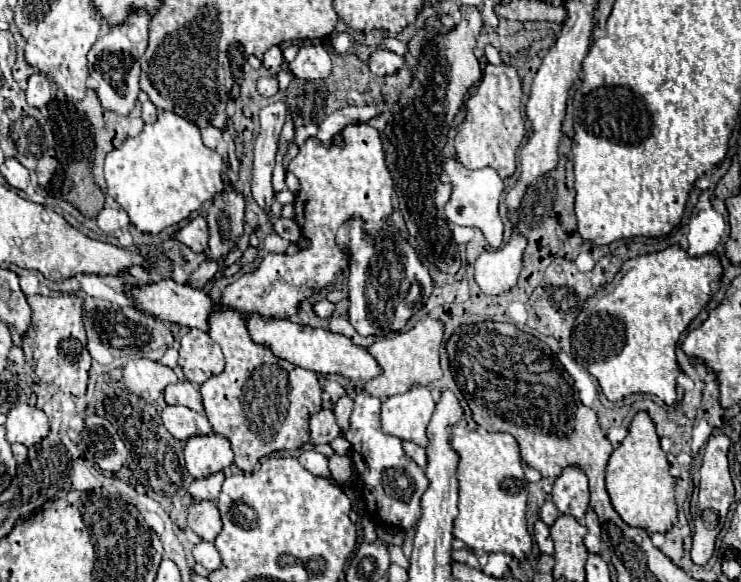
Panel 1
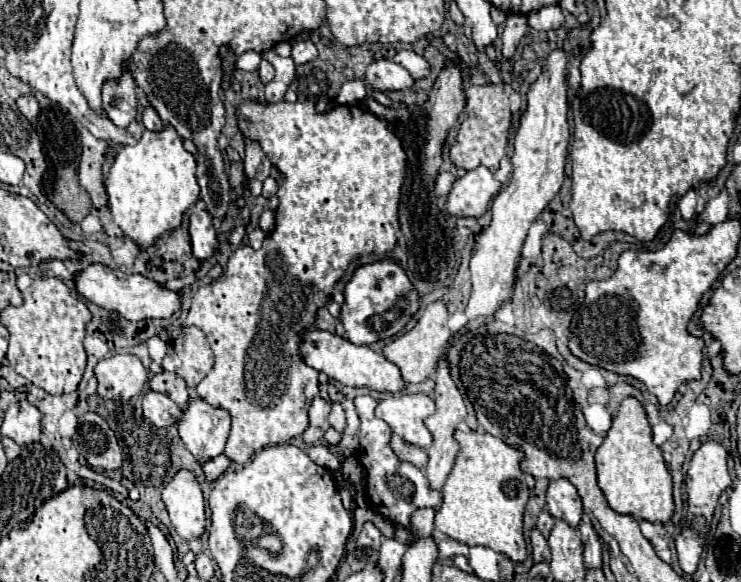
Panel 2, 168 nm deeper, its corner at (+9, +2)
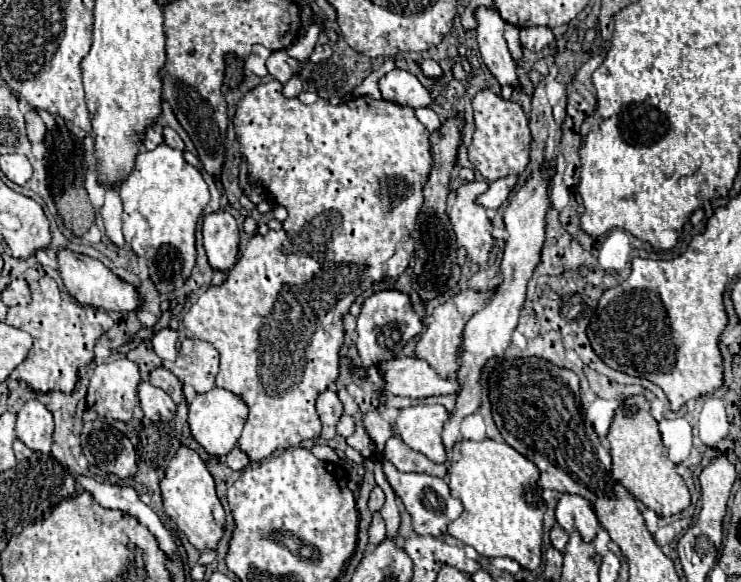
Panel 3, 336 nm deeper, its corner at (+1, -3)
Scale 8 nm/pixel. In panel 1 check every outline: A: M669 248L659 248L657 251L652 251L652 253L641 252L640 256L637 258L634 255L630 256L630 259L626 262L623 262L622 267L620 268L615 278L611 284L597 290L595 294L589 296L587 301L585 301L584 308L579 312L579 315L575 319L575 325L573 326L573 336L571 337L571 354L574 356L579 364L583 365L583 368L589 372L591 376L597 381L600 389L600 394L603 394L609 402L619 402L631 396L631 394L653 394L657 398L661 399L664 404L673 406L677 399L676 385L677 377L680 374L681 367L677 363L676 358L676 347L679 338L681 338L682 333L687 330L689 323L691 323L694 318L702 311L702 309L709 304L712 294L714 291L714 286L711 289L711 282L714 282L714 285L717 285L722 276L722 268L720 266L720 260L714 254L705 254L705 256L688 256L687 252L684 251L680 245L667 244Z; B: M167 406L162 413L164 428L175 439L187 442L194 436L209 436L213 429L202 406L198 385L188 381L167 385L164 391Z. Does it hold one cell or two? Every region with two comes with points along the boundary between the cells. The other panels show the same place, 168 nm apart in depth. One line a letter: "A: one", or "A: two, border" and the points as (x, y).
A: one
B: two, border (167, 405), (184, 405), (203, 413)

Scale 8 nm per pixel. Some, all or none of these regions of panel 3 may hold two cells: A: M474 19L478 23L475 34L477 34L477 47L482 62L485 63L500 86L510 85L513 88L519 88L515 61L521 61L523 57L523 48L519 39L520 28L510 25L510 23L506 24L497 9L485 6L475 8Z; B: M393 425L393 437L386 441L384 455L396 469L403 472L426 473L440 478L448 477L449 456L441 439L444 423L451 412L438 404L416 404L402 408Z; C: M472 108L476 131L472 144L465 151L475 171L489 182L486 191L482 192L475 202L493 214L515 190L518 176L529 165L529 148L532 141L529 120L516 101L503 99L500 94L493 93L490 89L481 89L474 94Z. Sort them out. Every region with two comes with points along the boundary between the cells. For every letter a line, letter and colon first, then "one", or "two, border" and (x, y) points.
A: two, border (507, 24), (503, 30), (503, 38), (509, 54), (515, 60)
B: two, border (394, 433), (410, 447), (422, 452), (428, 458), (445, 464)
C: two, border (517, 176), (508, 174), (489, 182)

